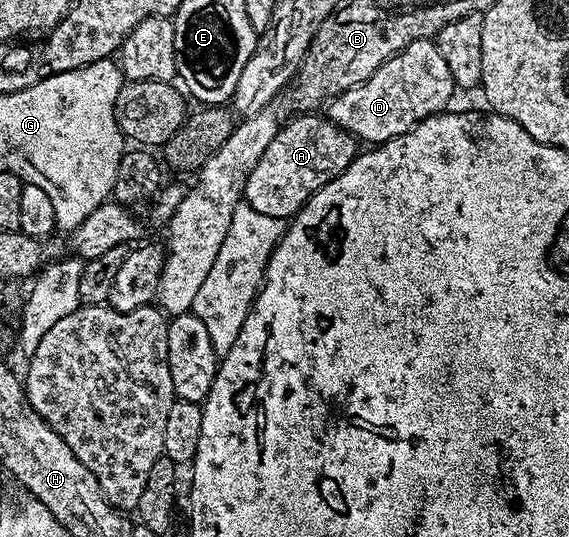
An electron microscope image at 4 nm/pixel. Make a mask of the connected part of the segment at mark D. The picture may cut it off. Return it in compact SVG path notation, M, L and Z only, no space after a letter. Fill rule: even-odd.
M414 39L363 83L334 96L326 104L326 118L367 145L378 145L413 129L422 119L438 115L448 106L457 88L445 57L430 39ZM331 103L331 104L330 104ZM447 103L447 104L446 104Z

